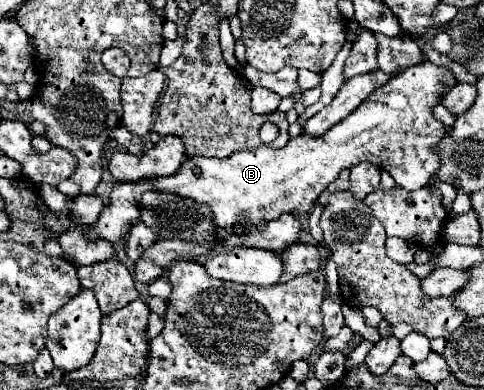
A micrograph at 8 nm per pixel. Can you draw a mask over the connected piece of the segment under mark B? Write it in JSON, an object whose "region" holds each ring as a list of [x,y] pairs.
{"region":[[[426,61],[388,79],[384,87],[372,91],[364,103],[322,137],[308,137],[302,133],[296,139],[290,139],[284,149],[260,147],[252,151],[236,151],[224,159],[190,157],[176,175],[138,183],[118,183],[112,191],[110,205],[104,207],[88,237],[104,237],[110,243],[124,239],[130,225],[140,219],[140,195],[150,189],[208,203],[212,207],[212,221],[218,227],[230,227],[242,217],[260,223],[278,219],[282,213],[306,213],[342,169],[350,169],[362,161],[386,169],[398,187],[408,191],[420,189],[428,185],[436,167],[440,167],[440,157],[436,155],[434,145],[440,143],[446,133],[444,125],[434,119],[432,107],[440,101],[440,91],[448,77],[452,77],[450,69]]]}

